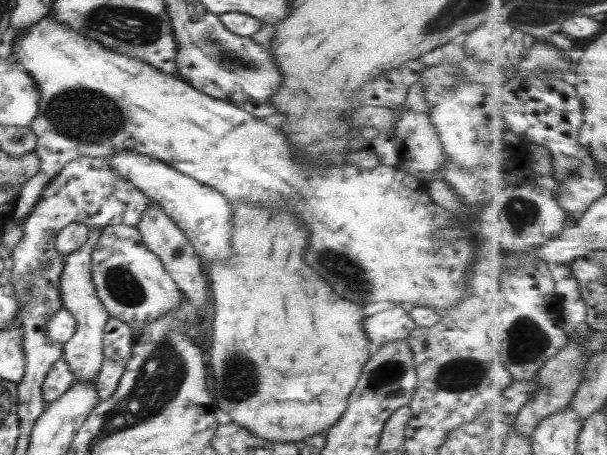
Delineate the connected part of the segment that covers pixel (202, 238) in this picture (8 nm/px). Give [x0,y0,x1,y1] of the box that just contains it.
[109,151,233,264]

